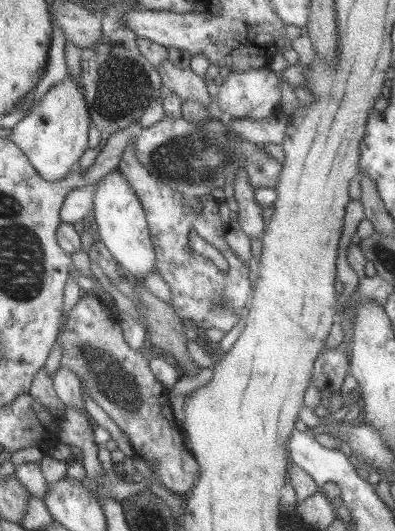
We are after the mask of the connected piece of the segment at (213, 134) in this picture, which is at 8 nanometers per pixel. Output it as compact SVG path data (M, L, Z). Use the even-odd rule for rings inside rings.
M164 116L160 121L149 127L141 128L141 132L134 137L133 152L137 162L141 163L148 170L152 179L171 178L175 182L189 182L197 186L205 186L205 190L212 190L215 187L223 188L224 182L232 184L234 176L239 169L245 169L248 176L249 184L254 189L275 188L282 164L277 162L273 157L265 155L261 147L251 144L246 140L241 140L238 136L230 136L226 132L224 119L214 119L210 117L204 124L193 124L187 122L182 117L173 120Z

